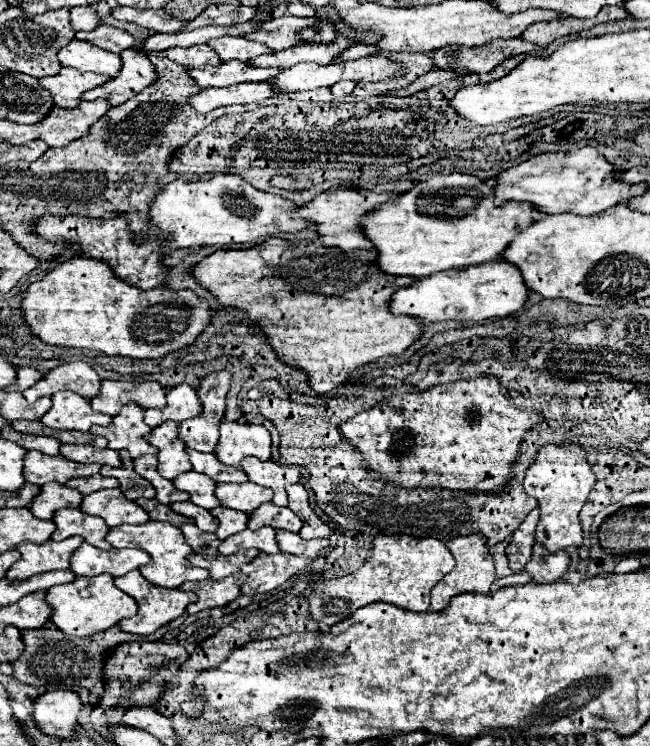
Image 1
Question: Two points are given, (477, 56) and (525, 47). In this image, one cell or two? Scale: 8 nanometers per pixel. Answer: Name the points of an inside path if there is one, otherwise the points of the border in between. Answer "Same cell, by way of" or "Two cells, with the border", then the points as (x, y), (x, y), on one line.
Same cell, by way of (489, 49)

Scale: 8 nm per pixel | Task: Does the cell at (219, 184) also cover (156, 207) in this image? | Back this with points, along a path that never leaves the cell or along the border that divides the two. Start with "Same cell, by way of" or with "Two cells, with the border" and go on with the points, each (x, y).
Same cell, by way of (200, 190), (169, 209)

